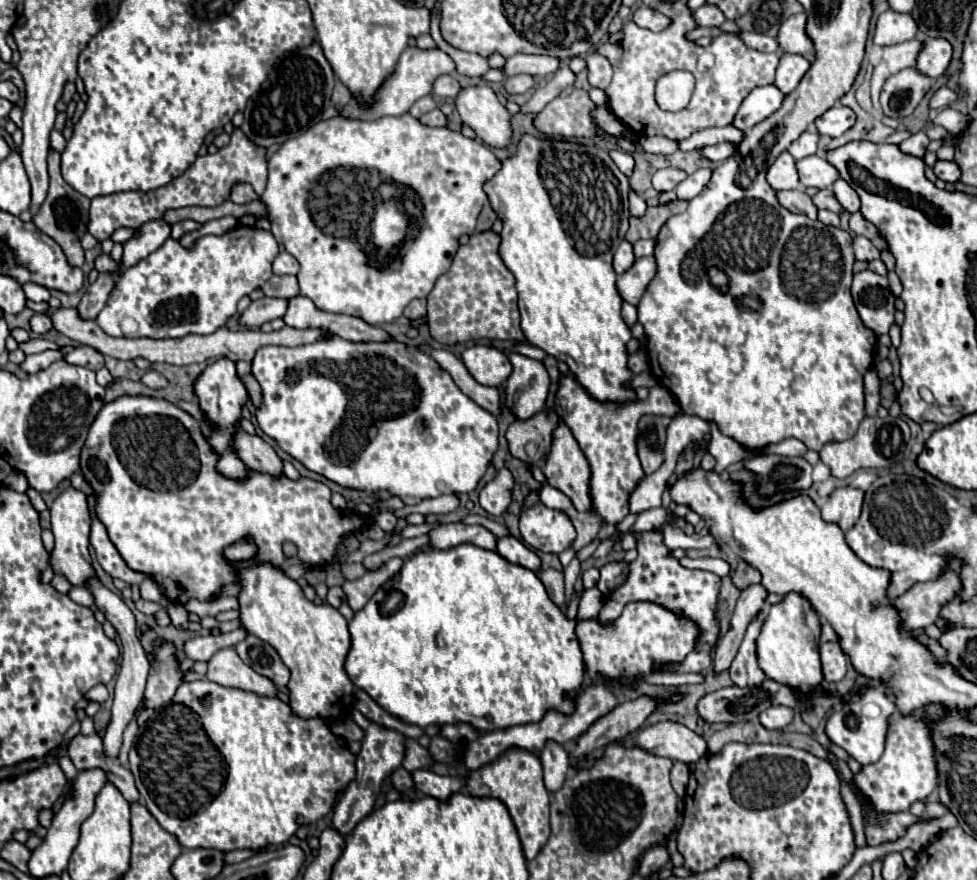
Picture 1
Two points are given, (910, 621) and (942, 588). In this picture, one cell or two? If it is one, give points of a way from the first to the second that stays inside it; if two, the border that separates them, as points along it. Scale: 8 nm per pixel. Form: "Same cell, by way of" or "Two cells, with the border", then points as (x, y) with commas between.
Same cell, by way of (921, 594)

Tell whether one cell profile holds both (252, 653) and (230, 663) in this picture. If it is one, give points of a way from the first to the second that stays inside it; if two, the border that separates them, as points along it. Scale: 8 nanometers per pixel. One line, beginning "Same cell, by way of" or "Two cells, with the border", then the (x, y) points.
Two cells, with the border (235, 648), (243, 663), (246, 663), (259, 675), (263, 675), (264, 678), (270, 679), (272, 686), (278, 687), (278, 690)

